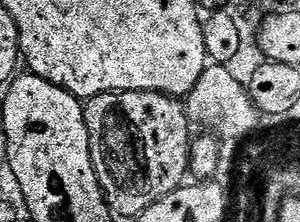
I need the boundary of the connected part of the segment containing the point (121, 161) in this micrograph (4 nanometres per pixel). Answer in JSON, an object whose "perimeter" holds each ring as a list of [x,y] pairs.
{"perimeter":[[[155,89],[111,90],[87,99],[84,119],[90,132],[92,160],[96,163],[96,175],[101,186],[121,186],[132,194],[155,195],[160,191],[175,190],[187,179],[184,177],[189,177],[194,130],[185,103],[179,97]]]}

